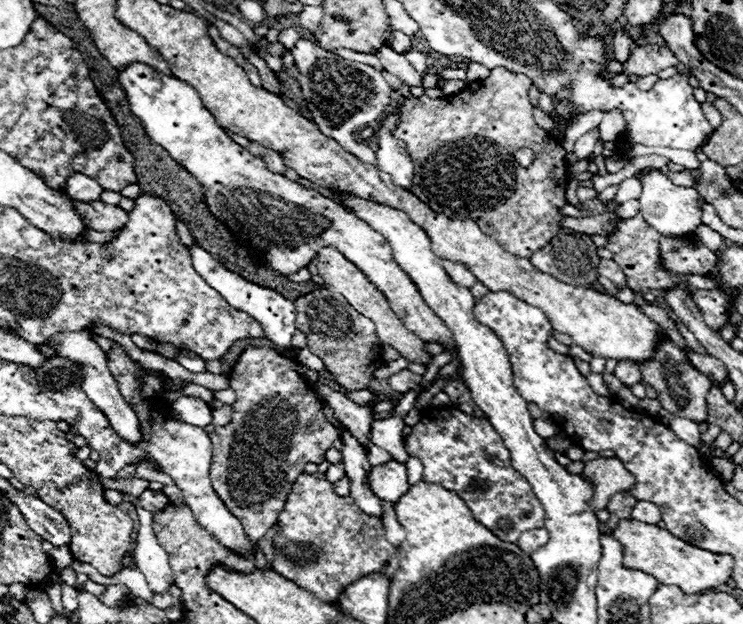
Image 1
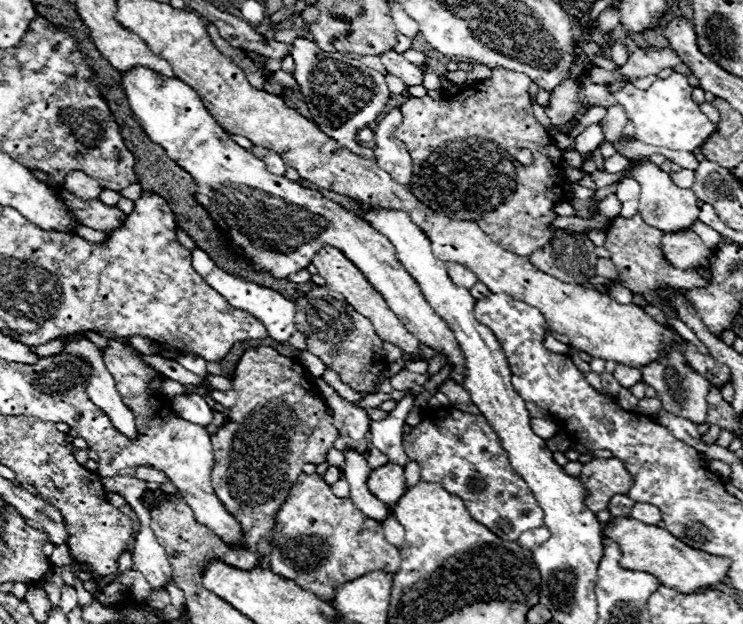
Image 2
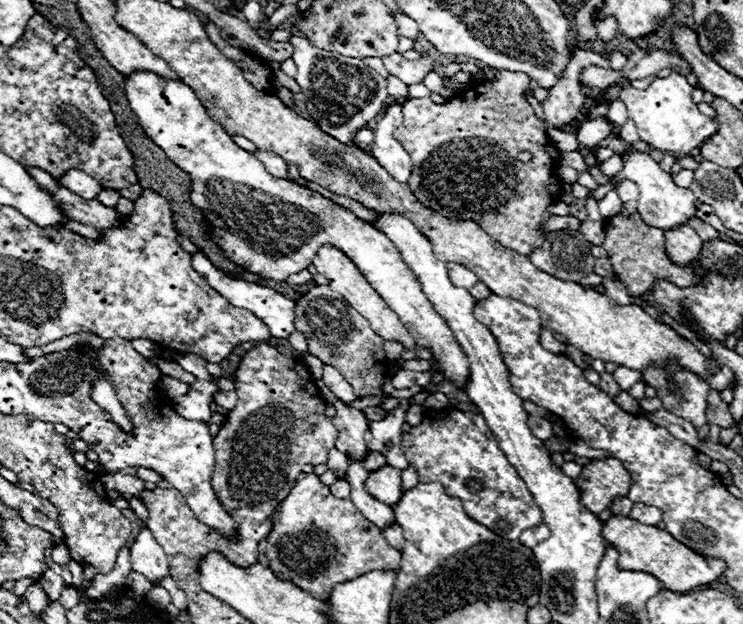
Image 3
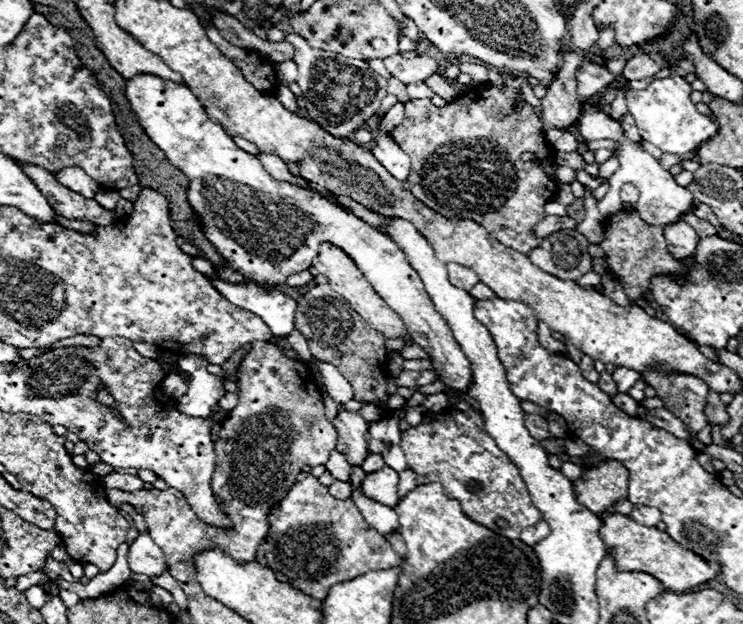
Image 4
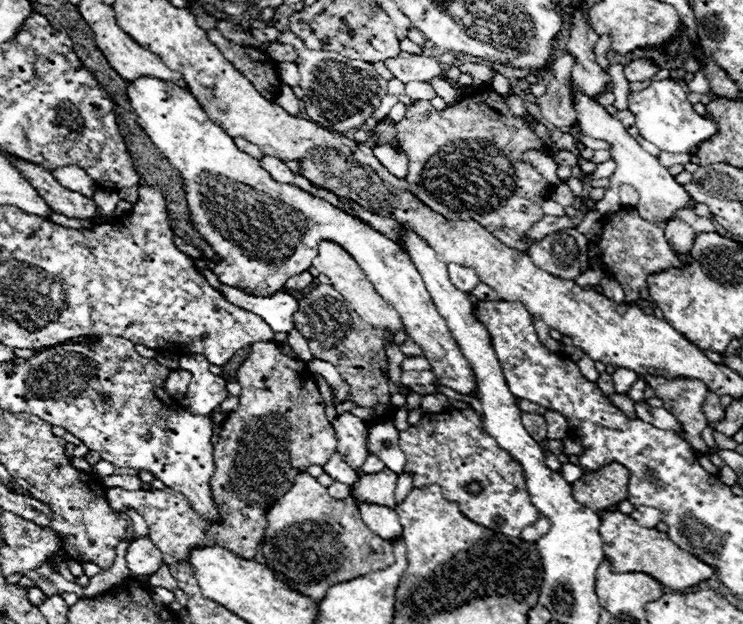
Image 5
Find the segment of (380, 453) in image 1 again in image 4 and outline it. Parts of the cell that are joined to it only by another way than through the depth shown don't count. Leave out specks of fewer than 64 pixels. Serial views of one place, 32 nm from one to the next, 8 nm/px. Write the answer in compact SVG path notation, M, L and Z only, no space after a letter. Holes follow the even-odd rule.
M368 454L368 458L364 460L364 464L362 464L362 470L364 472L378 472L378 470L382 470L386 464L384 464L384 460L378 456L378 454Z

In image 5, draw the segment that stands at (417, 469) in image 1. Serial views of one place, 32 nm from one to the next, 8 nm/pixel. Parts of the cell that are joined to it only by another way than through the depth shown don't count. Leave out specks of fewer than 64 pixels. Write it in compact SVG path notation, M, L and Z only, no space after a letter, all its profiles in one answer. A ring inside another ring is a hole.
M402 472L402 474L398 476L398 482L396 482L396 492L394 492L396 504L402 504L402 502L404 502L404 498L408 496L408 492L410 492L410 490L412 490L412 478L410 478L410 474Z

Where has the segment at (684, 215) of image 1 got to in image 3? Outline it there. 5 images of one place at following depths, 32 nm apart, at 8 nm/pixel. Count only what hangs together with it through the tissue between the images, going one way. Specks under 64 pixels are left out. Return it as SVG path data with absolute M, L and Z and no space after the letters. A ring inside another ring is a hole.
M626 152L626 154L620 154L622 160L624 160L624 168L620 172L616 172L616 176L612 178L612 190L598 202L598 208L600 208L600 214L604 218L608 216L614 216L622 210L622 202L618 198L618 184L624 182L624 180L632 180L638 190L640 190L640 198L638 198L638 214L642 216L642 220L650 226L656 226L656 228L674 228L678 224L686 224L688 218L696 216L696 196L688 190L688 188L680 188L674 184L672 180L672 174L670 172L664 172L660 168L660 164L656 164L656 160L650 156L650 154L644 154L644 152Z

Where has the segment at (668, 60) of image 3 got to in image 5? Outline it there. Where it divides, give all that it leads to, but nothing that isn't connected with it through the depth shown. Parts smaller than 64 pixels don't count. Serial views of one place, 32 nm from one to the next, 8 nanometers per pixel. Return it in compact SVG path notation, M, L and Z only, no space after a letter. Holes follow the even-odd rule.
M632 60L632 62L624 68L624 76L626 76L628 82L650 80L656 72L658 72L658 66L652 64L650 60Z

